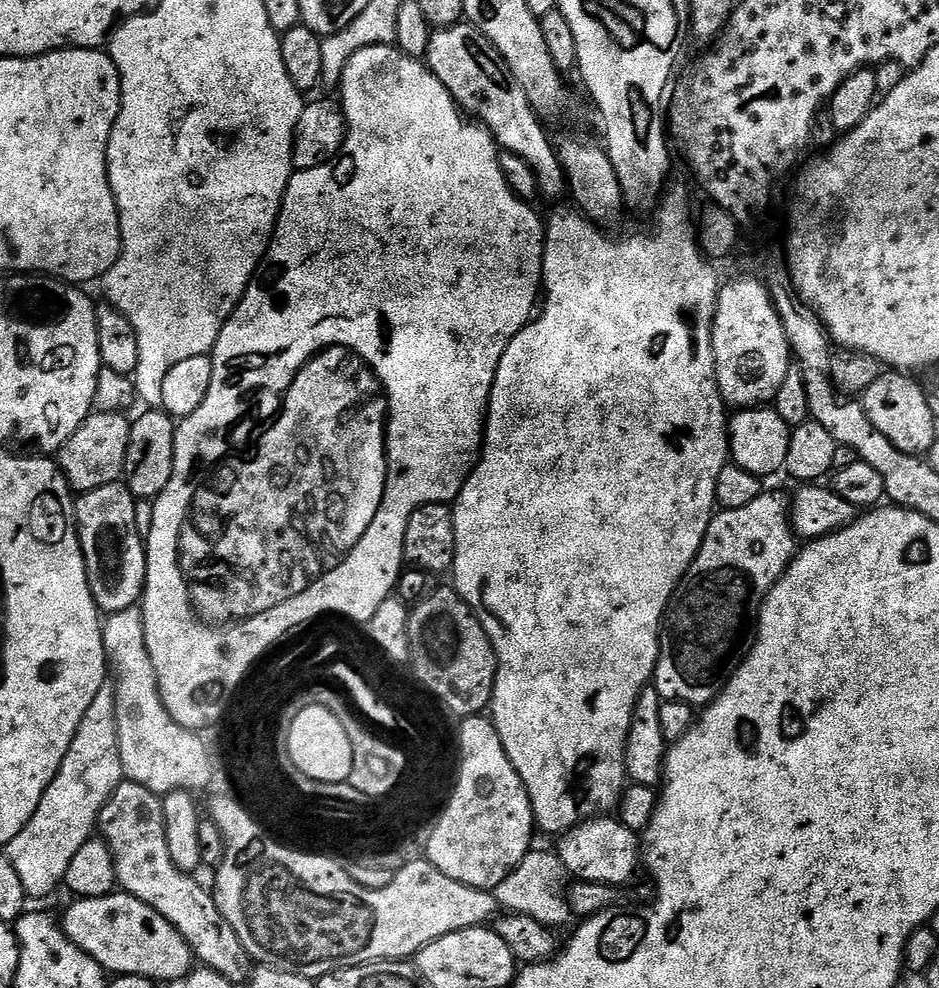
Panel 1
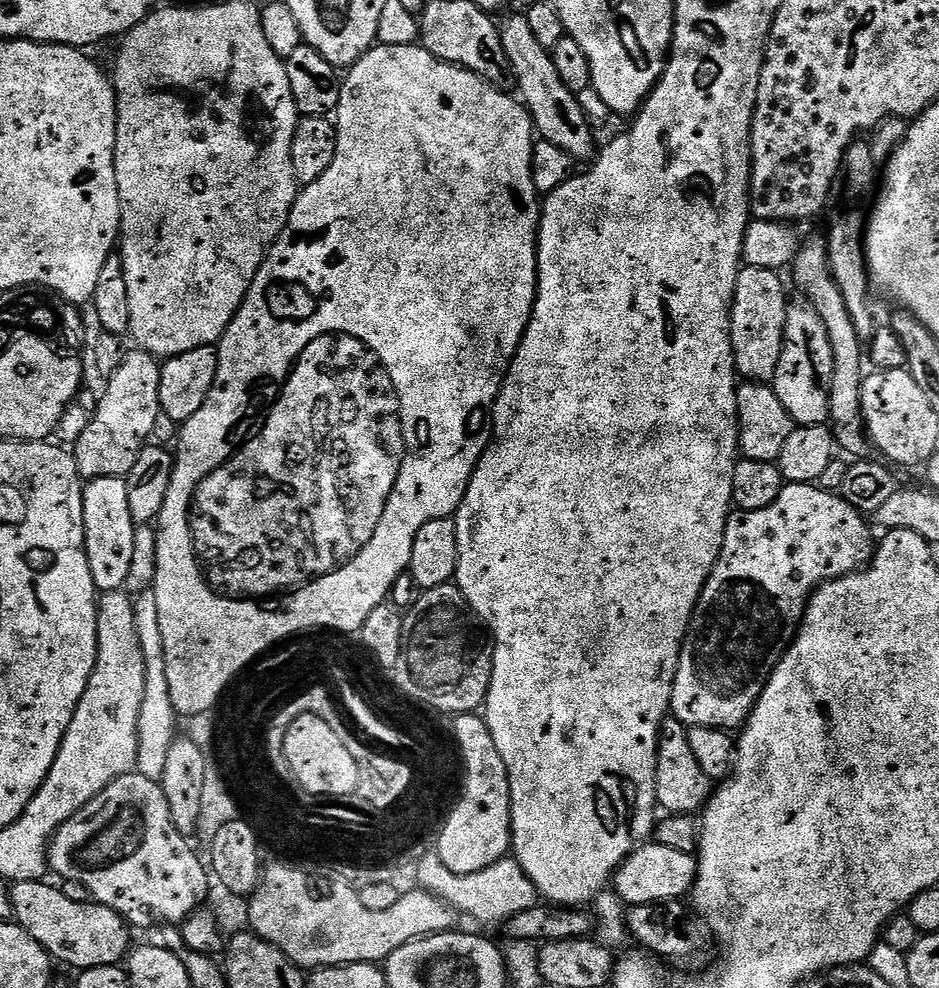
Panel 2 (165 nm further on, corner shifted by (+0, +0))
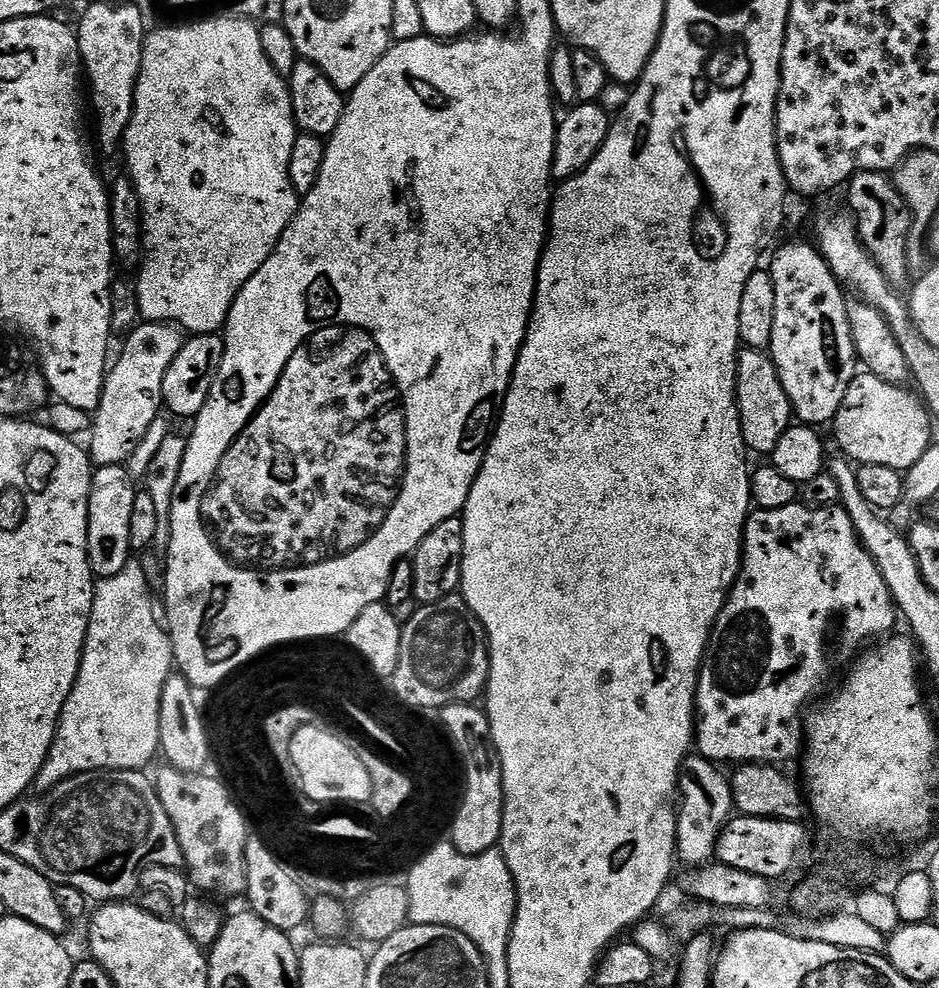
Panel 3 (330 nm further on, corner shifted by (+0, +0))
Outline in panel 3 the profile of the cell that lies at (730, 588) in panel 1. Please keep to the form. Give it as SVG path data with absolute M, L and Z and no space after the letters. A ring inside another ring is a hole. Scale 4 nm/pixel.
M797 502L781 508L765 508L751 513L744 527L744 554L740 557L740 573L728 594L728 600L712 627L712 637L708 640L708 650L704 654L704 663L700 665L700 681L696 687L696 734L694 748L699 755L713 762L729 760L732 766L741 764L783 765L783 760L792 760L802 752L802 724L796 719L805 711L804 703L824 684L824 671L827 668L847 669L865 651L866 646L883 641L893 631L898 621L898 609L892 603L892 595L870 554L860 543L860 536L850 522L843 506L835 508L807 508L803 502Z

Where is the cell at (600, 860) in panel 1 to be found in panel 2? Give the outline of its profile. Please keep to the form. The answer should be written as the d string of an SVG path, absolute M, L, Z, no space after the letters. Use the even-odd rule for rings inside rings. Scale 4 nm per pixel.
M645 842L620 863L614 877L614 890L625 905L664 904L667 900L687 897L696 880L696 861L693 853L673 850L655 842Z

